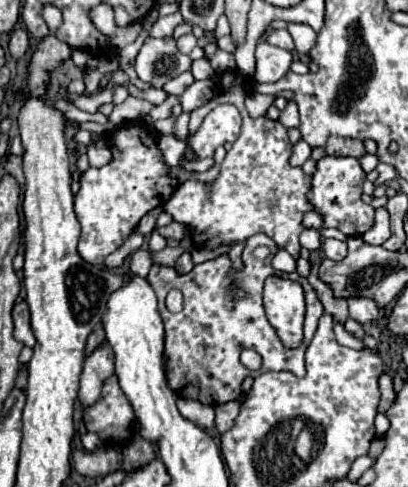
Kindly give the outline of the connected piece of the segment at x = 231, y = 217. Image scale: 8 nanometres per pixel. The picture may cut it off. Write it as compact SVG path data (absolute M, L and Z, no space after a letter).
M226 71L220 79L220 93L216 99L210 99L206 105L198 107L190 115L190 133L200 125L202 117L208 115L216 105L232 103L238 107L242 115L242 129L232 149L226 153L222 163L220 177L204 185L202 181L190 179L182 183L172 199L164 203L164 211L168 211L174 221L186 223L192 229L192 241L196 247L218 247L222 243L232 243L230 259L236 263L244 249L244 243L250 235L264 231L270 235L280 249L288 249L296 259L300 255L298 237L302 233L302 215L308 209L314 209L308 199L310 175L304 175L300 167L290 167L288 157L292 143L288 141L286 127L280 121L270 121L266 117L252 119L244 107L246 93L246 77L238 71Z

